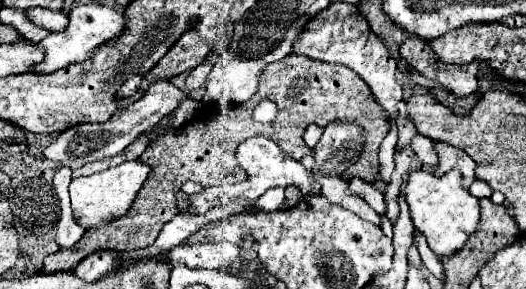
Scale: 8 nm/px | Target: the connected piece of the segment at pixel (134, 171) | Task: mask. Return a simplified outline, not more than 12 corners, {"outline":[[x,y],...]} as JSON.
{"outline":[[140,159],[74,179],[84,229],[124,215],[150,165]]}

